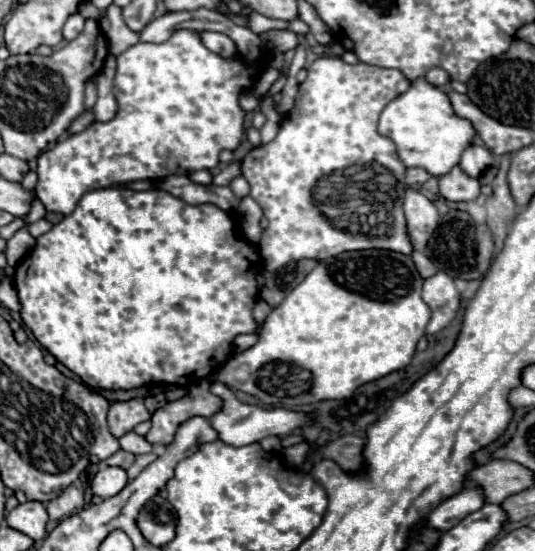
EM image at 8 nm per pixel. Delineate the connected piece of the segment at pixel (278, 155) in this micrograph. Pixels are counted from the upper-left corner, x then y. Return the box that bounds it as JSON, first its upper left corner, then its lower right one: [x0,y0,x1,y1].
[242,55,412,271]

